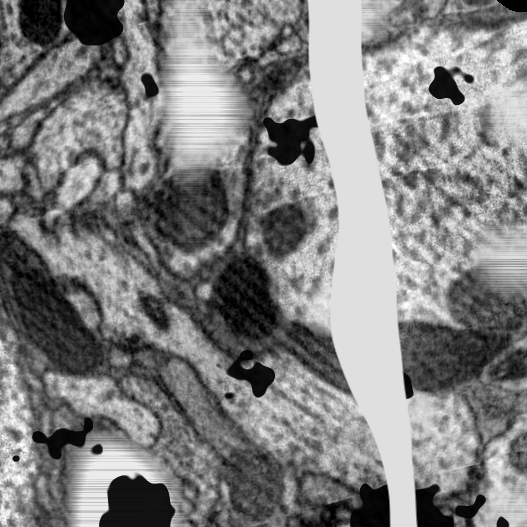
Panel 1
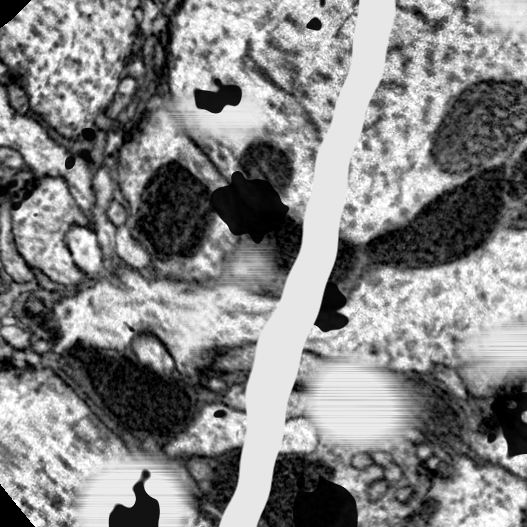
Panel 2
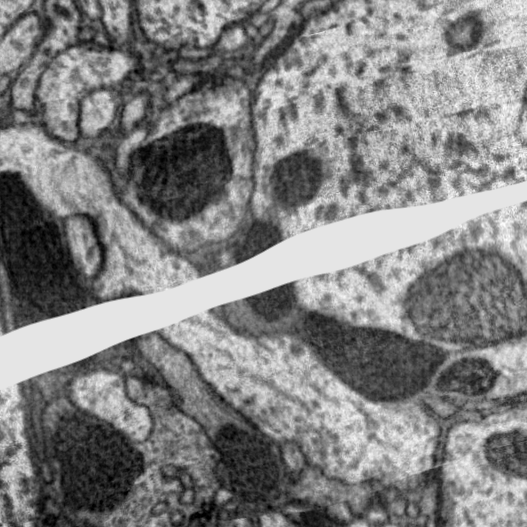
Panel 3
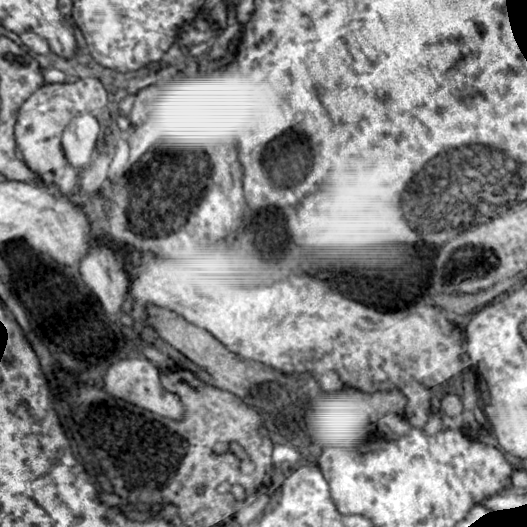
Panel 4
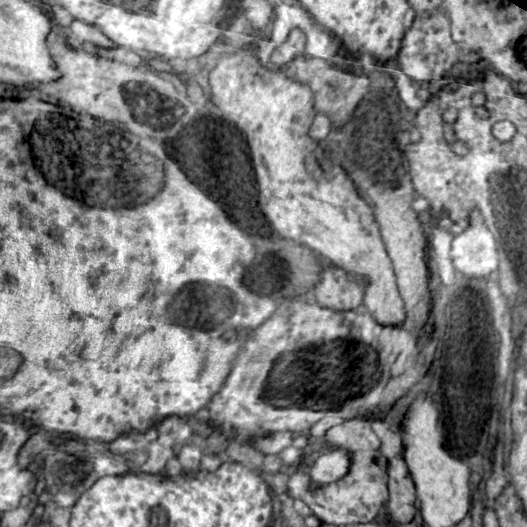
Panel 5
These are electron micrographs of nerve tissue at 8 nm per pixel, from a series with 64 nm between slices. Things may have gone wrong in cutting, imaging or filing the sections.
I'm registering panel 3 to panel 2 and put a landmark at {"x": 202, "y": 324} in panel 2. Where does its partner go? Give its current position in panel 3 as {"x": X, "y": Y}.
{"x": 141, "y": 272}

